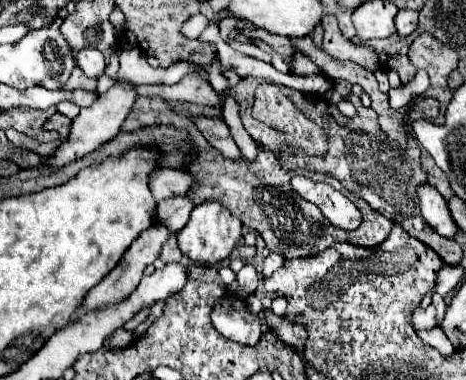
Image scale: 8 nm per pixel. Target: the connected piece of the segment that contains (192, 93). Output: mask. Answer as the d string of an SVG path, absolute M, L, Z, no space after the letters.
M184 76L176 86L137 85L136 92L140 96L158 96L164 100L194 102L194 104L202 104L208 108L220 104L220 98L214 92L214 88L210 86L210 82L200 80L196 76Z

